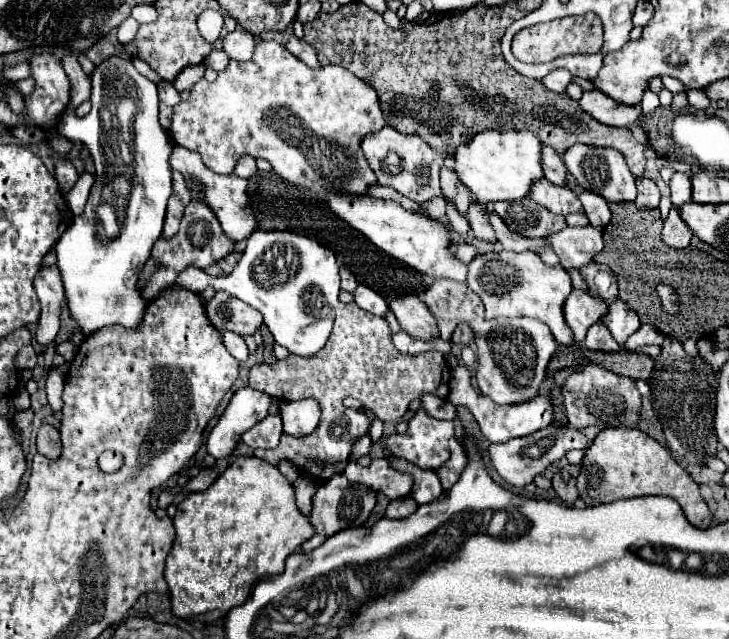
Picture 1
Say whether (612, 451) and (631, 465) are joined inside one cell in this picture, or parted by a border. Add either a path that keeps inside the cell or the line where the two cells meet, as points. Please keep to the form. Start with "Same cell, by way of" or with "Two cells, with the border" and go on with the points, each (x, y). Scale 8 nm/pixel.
Same cell, by way of (621, 460)

